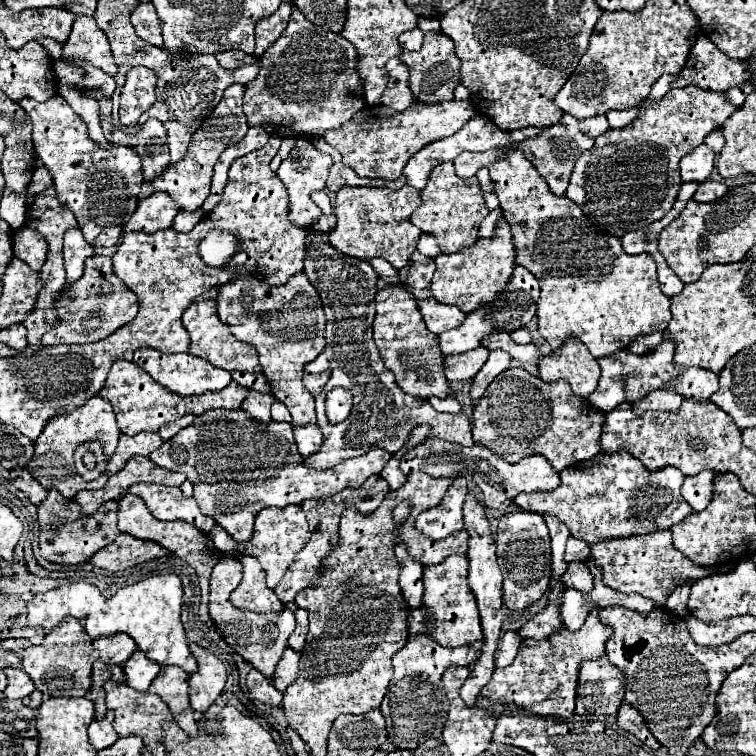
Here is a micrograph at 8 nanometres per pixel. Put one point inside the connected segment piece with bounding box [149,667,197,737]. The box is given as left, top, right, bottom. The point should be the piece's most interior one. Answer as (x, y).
(172, 684)

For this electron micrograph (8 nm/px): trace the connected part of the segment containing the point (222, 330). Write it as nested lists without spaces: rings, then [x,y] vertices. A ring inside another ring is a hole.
[[[195,301],[185,313],[183,313],[183,327],[187,329],[189,337],[191,337],[191,345],[189,345],[189,353],[195,357],[201,357],[209,363],[213,363],[219,369],[225,371],[249,371],[249,373],[261,373],[261,365],[257,359],[257,349],[253,345],[241,343],[239,339],[235,339],[235,335],[229,331],[229,327],[219,321],[217,317],[217,305],[215,301]]]

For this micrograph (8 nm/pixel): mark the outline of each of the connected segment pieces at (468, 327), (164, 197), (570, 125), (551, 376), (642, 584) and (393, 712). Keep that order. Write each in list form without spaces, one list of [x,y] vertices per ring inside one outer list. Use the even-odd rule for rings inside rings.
[[[515,267],[513,271],[513,277],[511,281],[507,283],[505,291],[501,293],[499,299],[495,299],[493,303],[487,303],[487,305],[481,305],[477,311],[469,313],[465,323],[459,327],[459,329],[451,329],[451,331],[445,331],[443,335],[439,335],[439,349],[443,355],[455,355],[455,353],[465,353],[465,351],[471,351],[475,347],[479,347],[479,341],[489,335],[489,333],[495,333],[495,331],[517,331],[521,327],[525,327],[533,317],[535,317],[535,311],[537,311],[537,299],[539,299],[539,281],[537,277],[533,277],[533,273],[529,273],[525,267]]]
[[[153,193],[137,205],[133,217],[125,225],[125,231],[155,233],[159,229],[169,229],[177,213],[179,205],[175,205],[167,193]]]
[[[563,115],[561,121],[557,125],[553,125],[553,127],[547,127],[543,135],[539,135],[535,139],[529,139],[529,141],[523,141],[519,145],[505,147],[505,151],[513,149],[513,147],[517,147],[517,149],[521,149],[525,153],[525,157],[533,163],[533,167],[539,171],[539,175],[543,175],[545,181],[549,183],[549,189],[553,191],[553,195],[565,195],[565,189],[569,185],[569,175],[573,171],[573,165],[575,165],[577,157],[583,151],[593,147],[593,139],[579,131],[579,121],[575,117]]]
[[[577,337],[567,339],[551,355],[541,357],[537,367],[539,377],[547,383],[557,379],[569,381],[577,397],[589,397],[599,381],[599,363]]]
[[[659,531],[659,533],[647,533],[645,537],[625,537],[625,539],[611,539],[601,541],[591,547],[591,557],[597,565],[603,567],[603,583],[609,585],[615,591],[621,593],[639,593],[657,605],[665,605],[669,595],[685,585],[695,583],[707,575],[713,575],[719,571],[719,567],[703,567],[695,565],[683,553],[679,553],[673,547],[673,535],[671,531]]]
[[[409,635],[407,645],[393,655],[393,679],[389,685],[389,693],[385,693],[381,713],[387,721],[389,741],[397,749],[417,749],[427,739],[439,739],[443,733],[443,725],[447,723],[449,701],[443,691],[443,673],[447,667],[469,667],[477,659],[473,647],[441,647],[429,635]]]

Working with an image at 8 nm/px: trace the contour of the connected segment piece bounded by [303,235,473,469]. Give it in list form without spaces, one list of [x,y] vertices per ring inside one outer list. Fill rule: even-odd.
[[[323,235],[319,245],[319,261],[305,261],[305,275],[311,281],[311,285],[317,289],[325,307],[325,317],[327,317],[325,353],[329,357],[333,375],[323,387],[323,391],[315,397],[317,425],[323,433],[323,443],[317,453],[313,453],[311,457],[303,457],[303,463],[315,469],[329,469],[335,467],[339,461],[345,461],[347,457],[359,457],[363,455],[363,451],[373,447],[397,453],[411,437],[411,431],[423,423],[431,427],[429,437],[471,447],[473,445],[471,425],[465,413],[459,415],[437,413],[429,405],[429,401],[403,393],[403,389],[395,385],[391,371],[385,369],[379,375],[381,355],[373,343],[373,333],[371,333],[375,317],[375,293],[377,293],[375,287],[377,275],[373,267],[363,259],[351,259],[345,257],[343,253],[337,253],[337,249],[333,249],[327,237]],[[335,387],[345,387],[353,393],[353,411],[343,423],[329,425],[325,407],[319,407],[319,399],[325,399],[327,391]]]

